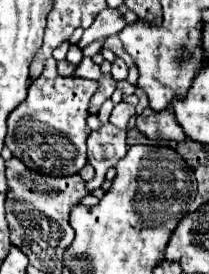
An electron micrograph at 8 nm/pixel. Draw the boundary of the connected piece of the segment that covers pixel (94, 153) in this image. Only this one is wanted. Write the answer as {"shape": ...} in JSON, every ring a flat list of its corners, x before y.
{"shape":[[111,123,102,125,98,131,92,131,87,139,88,163,94,167,95,176,86,182,90,191,100,188,104,175,110,167,114,167,128,151,126,131,116,129]]}

